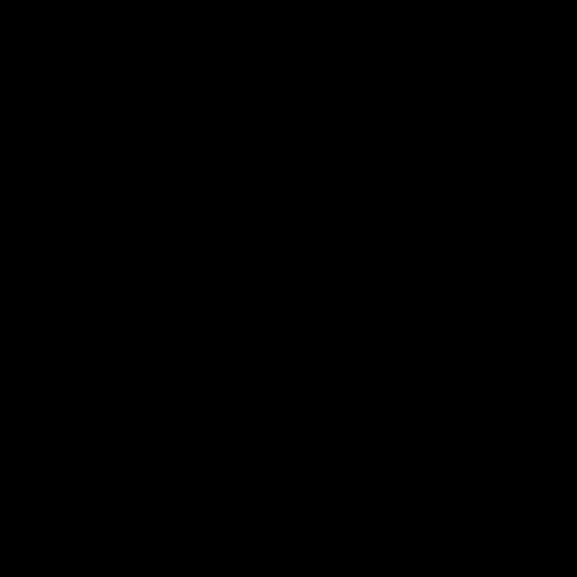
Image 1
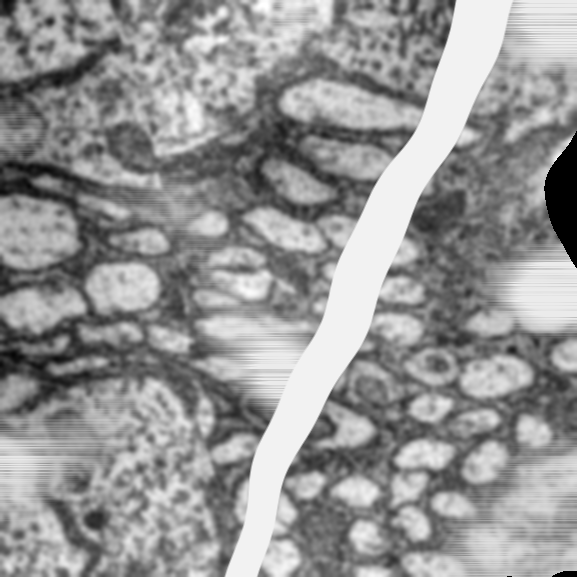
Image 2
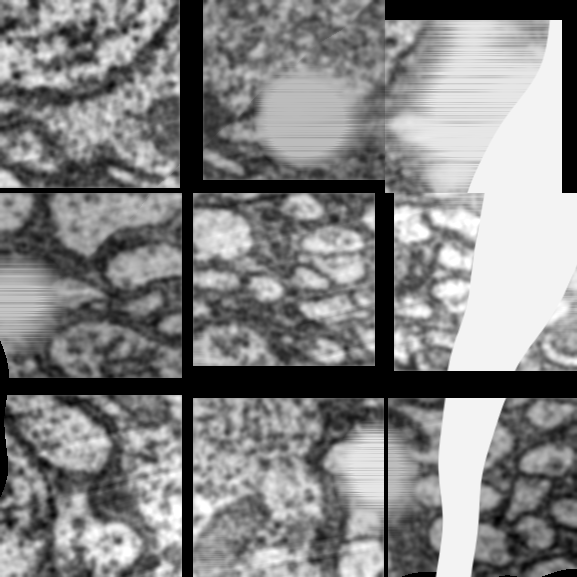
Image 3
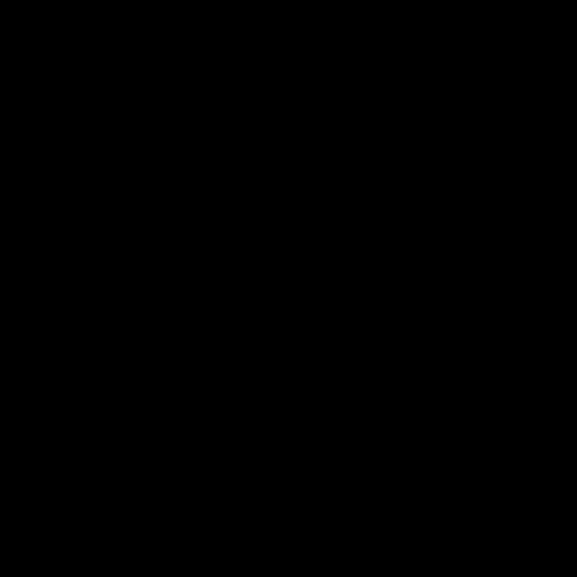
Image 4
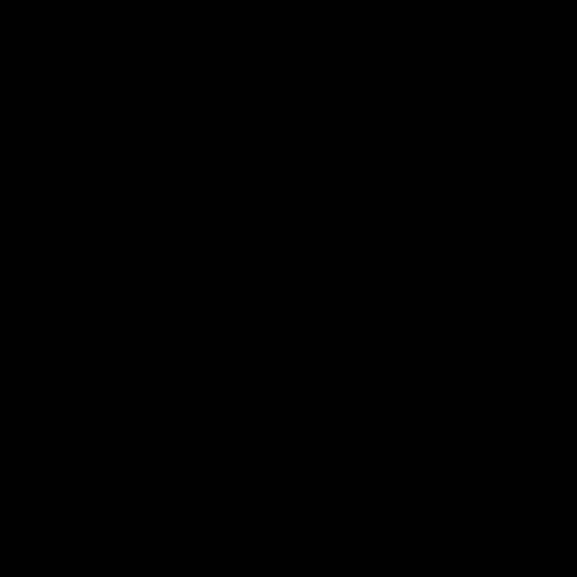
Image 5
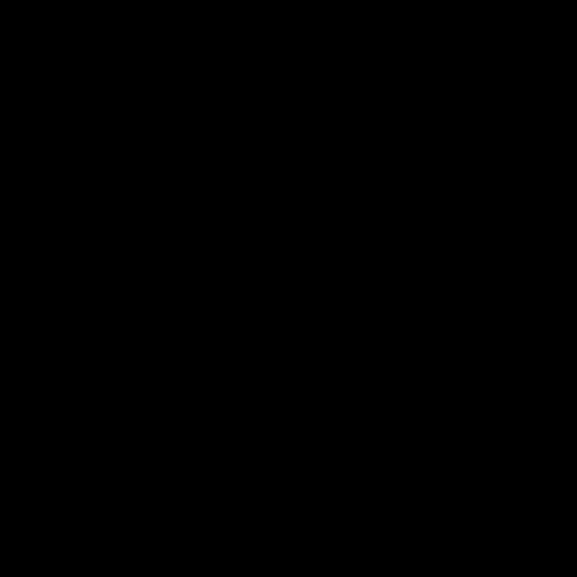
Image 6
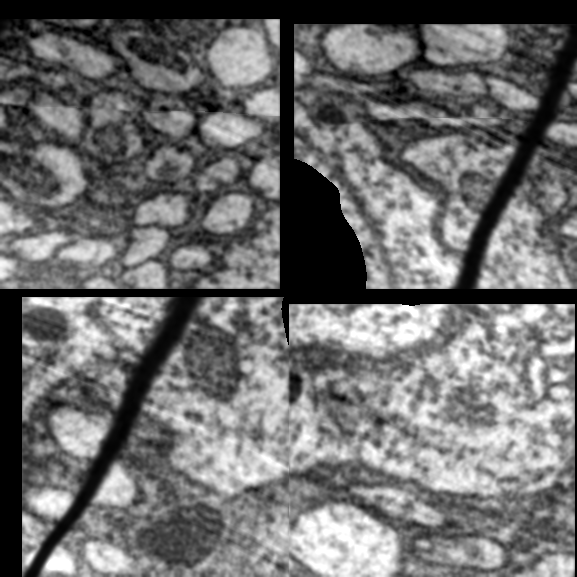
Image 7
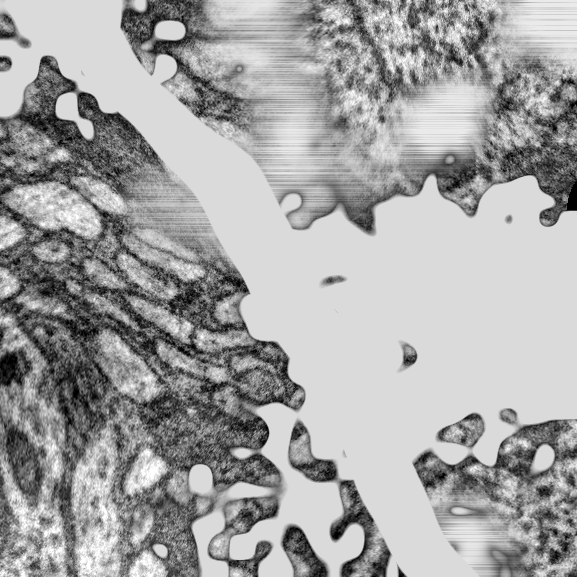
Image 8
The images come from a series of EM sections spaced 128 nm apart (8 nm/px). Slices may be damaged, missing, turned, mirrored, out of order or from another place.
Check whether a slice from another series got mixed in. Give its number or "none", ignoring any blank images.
none

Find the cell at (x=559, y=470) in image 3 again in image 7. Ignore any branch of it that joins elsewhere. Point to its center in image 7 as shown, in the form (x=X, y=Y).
(x=169, y=210)

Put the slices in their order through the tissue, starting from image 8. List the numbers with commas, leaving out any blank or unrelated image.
8, 7, 2, 3

